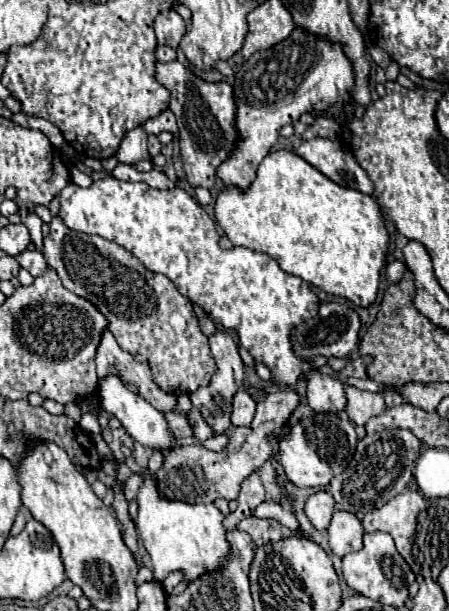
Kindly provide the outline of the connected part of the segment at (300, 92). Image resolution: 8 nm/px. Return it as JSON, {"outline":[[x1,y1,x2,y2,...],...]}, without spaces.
{"outline":[[296,28,280,44,256,52,248,58,234,80,236,98,236,128,242,136,236,150,218,168,218,176,224,186,236,186,248,190,252,178,264,156,278,140,278,132,286,124,294,124,304,112,324,112,330,104,346,100,354,84,354,72,338,44,320,40,300,28]]}

